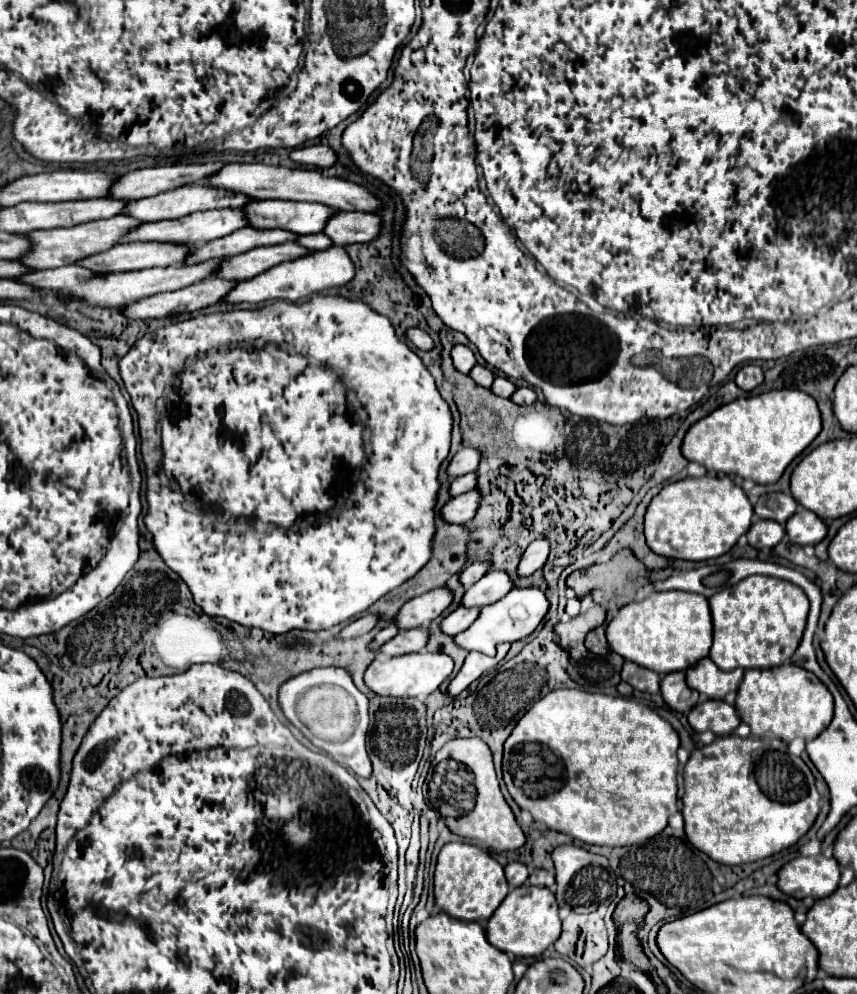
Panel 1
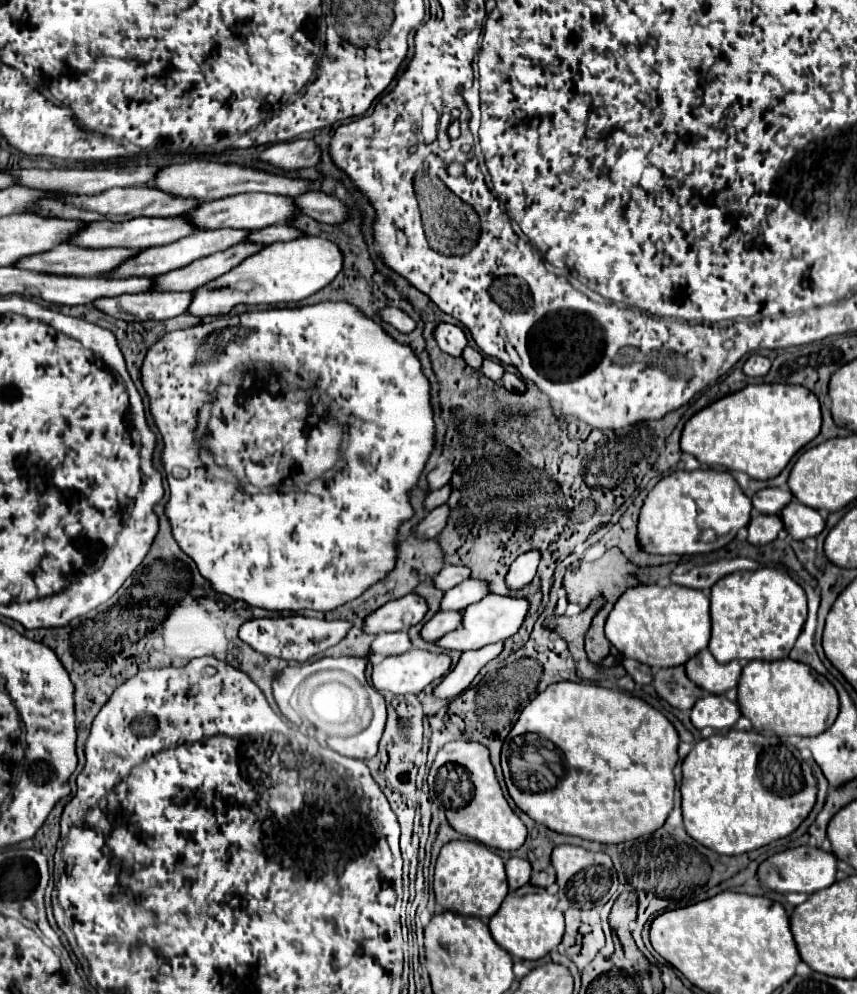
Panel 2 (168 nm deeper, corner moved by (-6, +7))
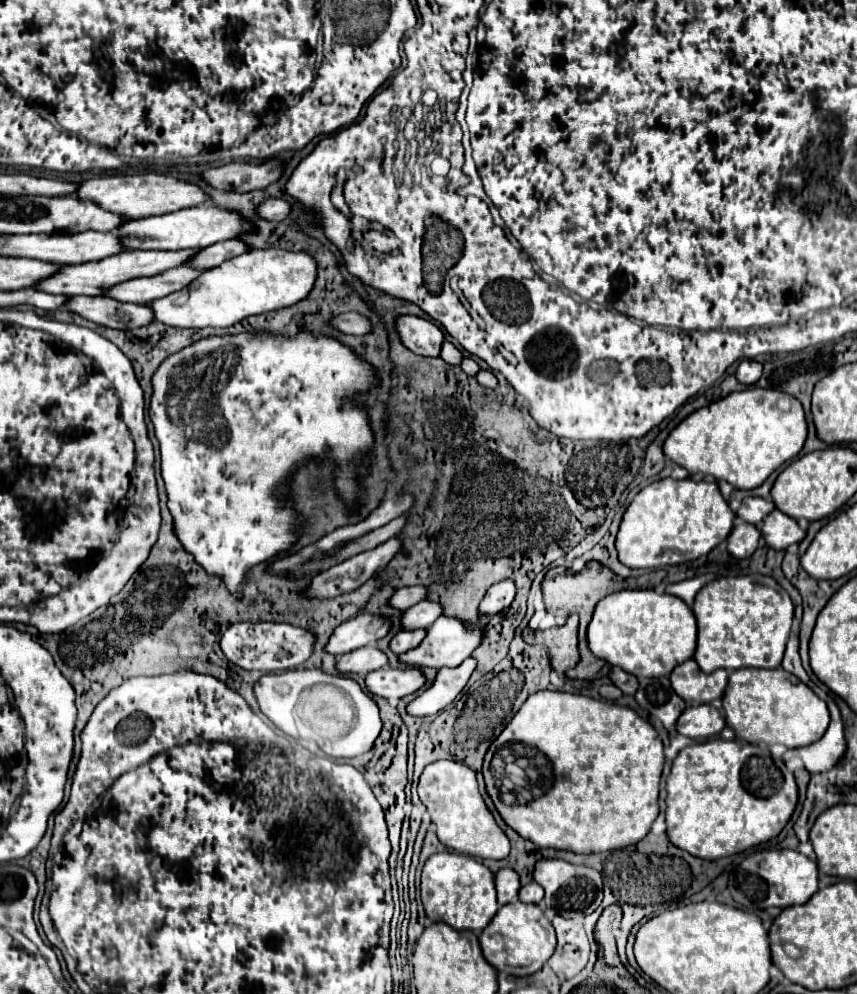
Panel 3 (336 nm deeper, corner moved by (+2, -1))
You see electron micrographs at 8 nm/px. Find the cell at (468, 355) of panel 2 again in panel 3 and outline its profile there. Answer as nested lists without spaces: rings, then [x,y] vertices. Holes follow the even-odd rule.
[[[444,341],[440,357],[442,357],[446,363],[450,363],[450,365],[460,365],[460,363],[462,363],[462,353],[460,353],[450,341]]]

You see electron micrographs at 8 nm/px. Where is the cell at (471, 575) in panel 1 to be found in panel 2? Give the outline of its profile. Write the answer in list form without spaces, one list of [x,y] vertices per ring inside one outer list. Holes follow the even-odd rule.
[[[446,565],[444,569],[440,569],[436,573],[436,577],[432,579],[434,587],[440,589],[440,591],[448,591],[450,587],[462,583],[464,579],[470,577],[470,569],[464,569],[464,567],[456,567],[456,565]]]

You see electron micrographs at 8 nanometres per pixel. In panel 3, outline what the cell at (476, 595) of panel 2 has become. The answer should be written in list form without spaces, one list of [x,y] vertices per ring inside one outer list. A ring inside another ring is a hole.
[[[422,601],[404,611],[402,625],[404,629],[428,629],[442,613],[444,609],[438,601]]]

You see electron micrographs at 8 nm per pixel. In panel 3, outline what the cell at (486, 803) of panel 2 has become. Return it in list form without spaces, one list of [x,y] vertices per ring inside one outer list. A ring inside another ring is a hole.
[[[442,759],[442,761],[434,761],[426,765],[426,769],[420,775],[418,795],[420,795],[420,801],[428,809],[432,823],[436,825],[436,835],[440,843],[444,843],[446,847],[458,853],[472,855],[472,857],[482,857],[482,859],[508,857],[510,839],[498,827],[494,815],[486,807],[478,789],[476,773],[468,765],[462,765],[450,759]]]

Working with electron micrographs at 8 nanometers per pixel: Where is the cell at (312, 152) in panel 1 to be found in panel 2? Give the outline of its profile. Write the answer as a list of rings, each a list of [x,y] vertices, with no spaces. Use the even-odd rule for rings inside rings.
[[[296,139],[290,143],[270,145],[256,155],[256,159],[282,171],[298,171],[314,167],[320,161],[320,149],[316,143],[312,143],[312,139]]]

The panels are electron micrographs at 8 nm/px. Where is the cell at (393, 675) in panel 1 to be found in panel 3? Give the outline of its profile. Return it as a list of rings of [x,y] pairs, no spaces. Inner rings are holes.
[[[382,667],[366,675],[366,689],[392,703],[406,695],[416,693],[426,683],[426,675],[420,667]]]

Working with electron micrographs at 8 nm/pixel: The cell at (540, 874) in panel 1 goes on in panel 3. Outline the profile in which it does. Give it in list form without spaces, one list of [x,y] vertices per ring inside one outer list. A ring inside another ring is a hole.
[[[528,883],[520,889],[520,901],[526,901],[526,903],[540,903],[544,897],[544,889],[538,885],[538,883]]]

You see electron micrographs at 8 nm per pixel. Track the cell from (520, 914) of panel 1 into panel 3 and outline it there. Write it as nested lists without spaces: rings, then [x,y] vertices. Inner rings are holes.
[[[512,901],[510,905],[500,907],[490,925],[482,931],[480,947],[486,961],[498,971],[506,971],[516,977],[526,977],[536,973],[552,957],[556,949],[556,933],[538,905]]]

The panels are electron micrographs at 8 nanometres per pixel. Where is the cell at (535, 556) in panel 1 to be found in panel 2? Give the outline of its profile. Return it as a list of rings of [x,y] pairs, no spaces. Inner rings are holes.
[[[528,551],[522,557],[518,557],[510,565],[510,571],[506,575],[506,587],[516,591],[516,589],[522,589],[524,585],[528,585],[534,579],[534,575],[536,575],[538,559],[540,559],[538,551]]]

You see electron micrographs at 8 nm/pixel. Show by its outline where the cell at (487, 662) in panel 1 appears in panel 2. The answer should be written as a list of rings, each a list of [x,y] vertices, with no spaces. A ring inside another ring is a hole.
[[[494,643],[494,645],[486,645],[478,651],[466,651],[460,655],[458,665],[436,685],[434,689],[434,697],[438,699],[452,699],[458,693],[462,693],[478,675],[478,671],[492,661],[494,657],[498,657],[502,651],[502,643]]]

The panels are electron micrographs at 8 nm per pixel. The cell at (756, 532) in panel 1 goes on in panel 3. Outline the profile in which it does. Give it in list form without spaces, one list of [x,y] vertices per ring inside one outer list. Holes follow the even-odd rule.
[[[742,523],[732,529],[732,533],[728,537],[728,551],[736,559],[750,557],[758,549],[760,537],[762,537],[762,533],[758,531],[758,527],[754,527],[750,523]]]

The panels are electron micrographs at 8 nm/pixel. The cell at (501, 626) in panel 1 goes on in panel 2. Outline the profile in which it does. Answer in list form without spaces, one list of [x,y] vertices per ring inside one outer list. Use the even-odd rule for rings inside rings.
[[[486,595],[482,601],[476,601],[474,605],[468,605],[462,611],[462,625],[458,629],[446,633],[436,641],[438,647],[448,651],[474,651],[490,643],[506,641],[514,633],[518,633],[524,617],[528,613],[528,601],[526,599],[512,599],[512,597],[498,597],[498,595]]]

